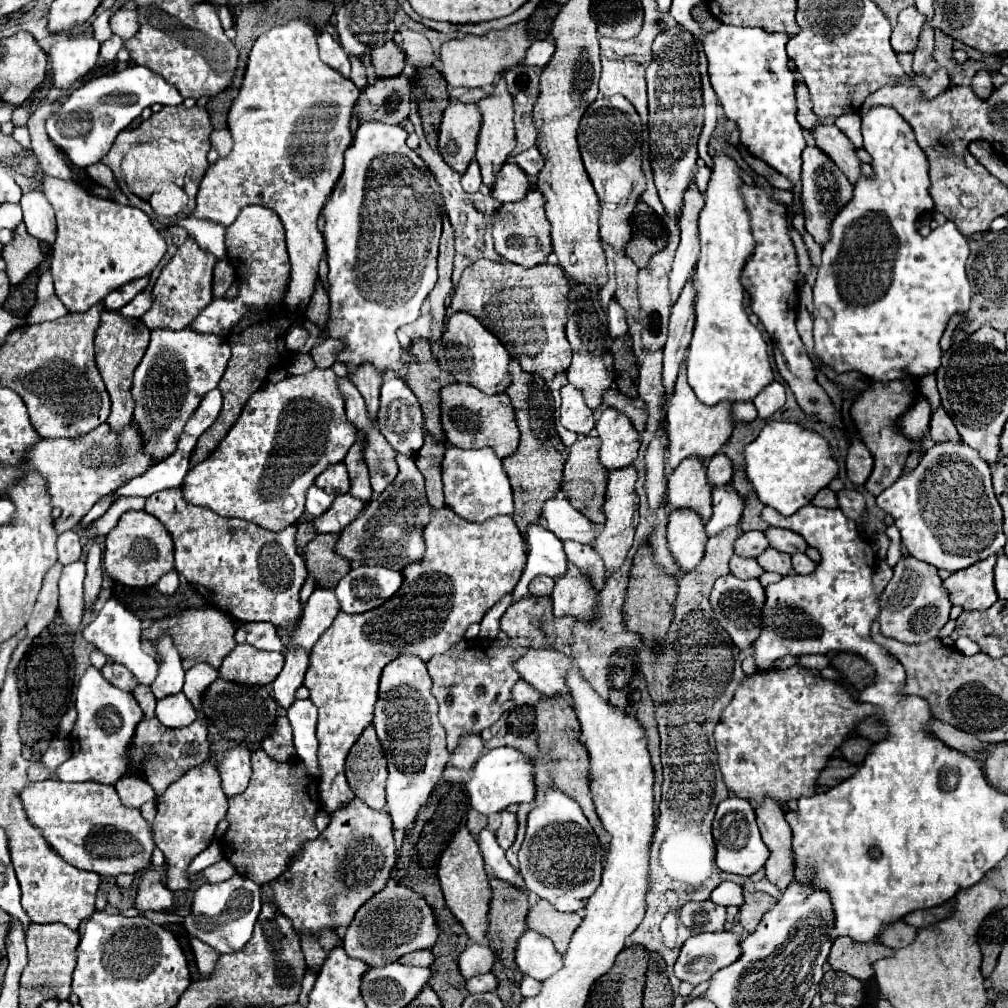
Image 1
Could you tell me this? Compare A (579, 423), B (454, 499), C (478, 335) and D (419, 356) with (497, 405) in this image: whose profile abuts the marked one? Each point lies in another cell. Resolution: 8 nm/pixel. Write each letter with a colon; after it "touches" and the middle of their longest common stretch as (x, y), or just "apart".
A: apart
B: touches (477, 448)
C: touches (478, 389)
D: touches (440, 412)

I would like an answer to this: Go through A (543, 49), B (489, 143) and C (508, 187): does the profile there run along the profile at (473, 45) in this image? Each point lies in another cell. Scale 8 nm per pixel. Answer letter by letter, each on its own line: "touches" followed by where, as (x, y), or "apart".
A: touches (525, 51)
B: touches (497, 78)
C: apart

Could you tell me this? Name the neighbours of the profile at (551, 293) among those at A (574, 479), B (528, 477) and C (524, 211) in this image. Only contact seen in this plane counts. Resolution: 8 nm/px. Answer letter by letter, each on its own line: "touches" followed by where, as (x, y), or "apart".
A: apart
B: touches (528, 371)
C: touches (523, 265)

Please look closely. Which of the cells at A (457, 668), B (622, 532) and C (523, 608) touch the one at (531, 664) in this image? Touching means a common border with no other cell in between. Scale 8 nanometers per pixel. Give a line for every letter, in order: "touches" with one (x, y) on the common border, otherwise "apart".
A: touches (514, 667)
B: apart
C: touches (535, 647)

